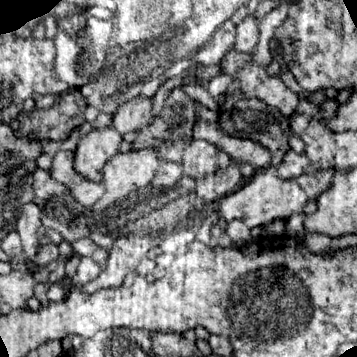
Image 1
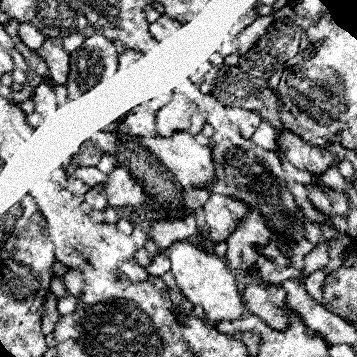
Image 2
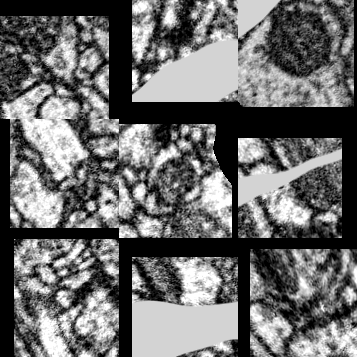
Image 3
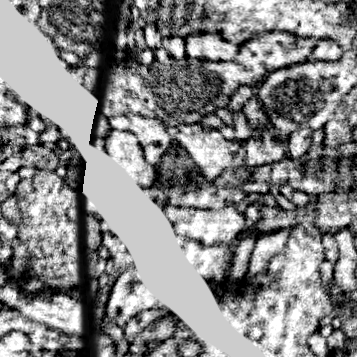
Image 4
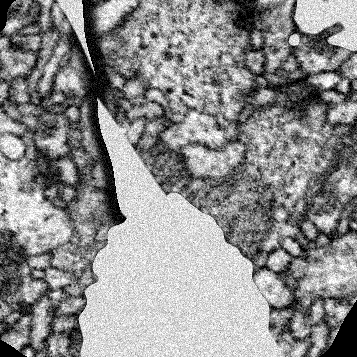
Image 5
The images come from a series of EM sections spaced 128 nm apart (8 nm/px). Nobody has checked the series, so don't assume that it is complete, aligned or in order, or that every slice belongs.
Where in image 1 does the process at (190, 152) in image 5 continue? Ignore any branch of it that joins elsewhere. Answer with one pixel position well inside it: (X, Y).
(92, 152)

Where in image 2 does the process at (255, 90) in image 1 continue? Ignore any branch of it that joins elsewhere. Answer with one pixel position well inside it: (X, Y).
(320, 256)

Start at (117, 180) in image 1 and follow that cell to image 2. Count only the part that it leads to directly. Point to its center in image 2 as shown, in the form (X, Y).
(184, 156)

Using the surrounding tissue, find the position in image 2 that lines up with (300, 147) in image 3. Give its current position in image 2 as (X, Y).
(298, 93)

